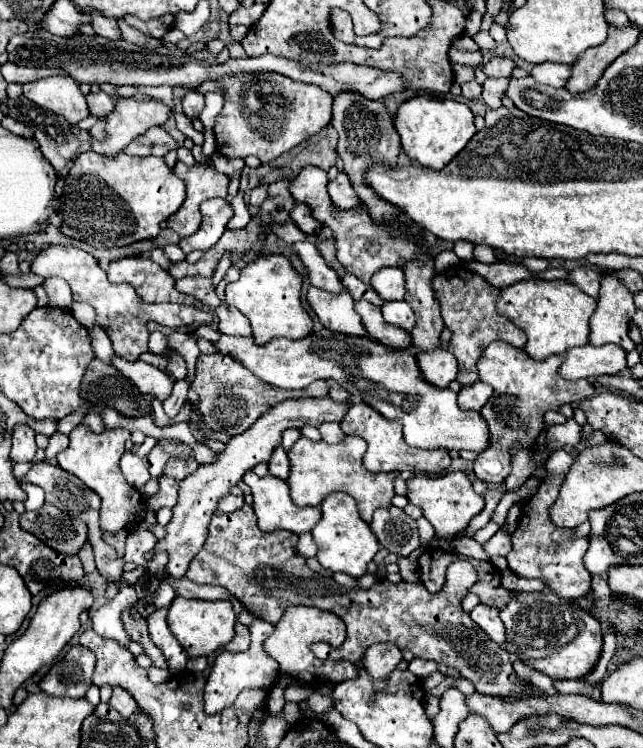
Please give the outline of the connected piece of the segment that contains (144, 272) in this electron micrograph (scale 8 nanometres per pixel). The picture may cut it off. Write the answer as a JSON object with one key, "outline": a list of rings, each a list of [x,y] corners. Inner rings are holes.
{"outline":[[[125,257],[109,263],[107,277],[111,283],[129,283],[135,287],[137,295],[145,303],[163,303],[163,301],[173,301],[173,303],[183,303],[183,305],[195,305],[201,307],[203,311],[211,311],[205,303],[199,299],[179,293],[173,283],[175,279],[167,275],[155,261],[147,257]]]}

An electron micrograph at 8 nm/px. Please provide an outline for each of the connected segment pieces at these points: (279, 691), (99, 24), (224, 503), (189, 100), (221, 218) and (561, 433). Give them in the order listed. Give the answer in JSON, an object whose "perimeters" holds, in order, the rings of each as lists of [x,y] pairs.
{"perimeters":[[[[275,685],[267,697],[267,707],[269,711],[279,711],[279,715],[283,713],[283,705],[285,705],[285,699],[283,699],[283,687],[281,685]]],[[[87,11],[85,15],[91,17],[91,27],[97,35],[105,35],[107,39],[119,39],[119,27],[117,27],[117,21],[111,19],[111,17],[105,17],[101,15],[99,11]]],[[[225,495],[221,501],[219,501],[219,511],[223,513],[233,513],[237,509],[241,509],[245,505],[243,497],[235,497],[235,495]]],[[[187,89],[185,97],[183,97],[183,111],[189,119],[197,119],[201,109],[205,107],[205,99],[201,93],[197,93],[195,89]]],[[[207,199],[201,203],[201,215],[203,215],[201,229],[195,235],[179,241],[179,247],[185,253],[191,253],[195,249],[201,249],[201,251],[211,249],[225,233],[225,227],[233,215],[233,209],[225,199]]],[[[567,419],[563,425],[551,425],[546,438],[553,449],[563,449],[565,445],[577,445],[581,437],[581,427],[575,423],[575,419]]]]}

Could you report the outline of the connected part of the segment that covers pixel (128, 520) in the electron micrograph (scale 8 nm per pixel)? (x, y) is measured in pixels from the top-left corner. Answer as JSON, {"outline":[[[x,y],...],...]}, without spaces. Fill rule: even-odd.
{"outline":[[[77,425],[71,435],[71,443],[65,451],[57,455],[57,463],[61,469],[67,473],[73,473],[79,477],[89,489],[93,489],[101,497],[101,531],[107,531],[111,535],[119,533],[121,529],[127,529],[133,525],[133,521],[139,521],[139,507],[143,505],[141,493],[131,487],[121,469],[119,469],[119,459],[125,453],[125,441],[129,439],[129,431],[103,431],[101,435],[91,433],[87,427]],[[133,497],[135,497],[135,513],[133,513]]]}

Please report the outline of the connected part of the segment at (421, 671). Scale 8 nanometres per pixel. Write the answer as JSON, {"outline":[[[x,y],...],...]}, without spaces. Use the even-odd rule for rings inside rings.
{"outline":[[[415,657],[415,659],[409,663],[407,669],[409,669],[413,675],[417,675],[419,679],[423,679],[423,677],[439,671],[439,663],[435,663],[435,661],[425,661],[425,659],[417,659],[417,657]]]}

